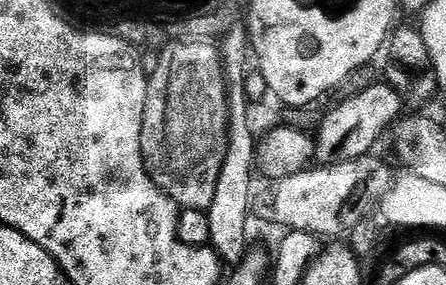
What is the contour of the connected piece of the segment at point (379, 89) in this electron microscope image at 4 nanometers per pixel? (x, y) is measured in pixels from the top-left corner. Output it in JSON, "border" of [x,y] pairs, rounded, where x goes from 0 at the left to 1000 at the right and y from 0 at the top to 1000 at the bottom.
{"border":[[[848,291],[830,305],[830,312],[818,312],[812,330],[780,337],[769,354],[751,382],[738,382],[731,393],[726,425],[720,428],[706,467],[704,554],[722,582],[800,561],[809,547],[830,540],[872,439],[879,435],[877,442],[883,442],[892,428],[890,411],[897,404],[904,375],[892,319],[872,298],[861,298],[861,291]]]}

